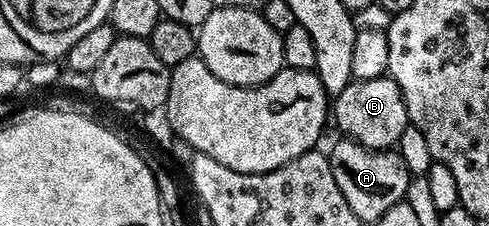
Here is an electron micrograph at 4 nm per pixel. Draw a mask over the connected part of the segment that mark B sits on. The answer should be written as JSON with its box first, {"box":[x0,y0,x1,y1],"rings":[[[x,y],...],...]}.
{"box":[334,75,410,149],"rings":[[[387,75],[374,79],[355,79],[334,97],[334,121],[345,138],[365,145],[367,149],[390,149],[399,146],[402,131],[410,124],[406,103],[398,83]]]}

